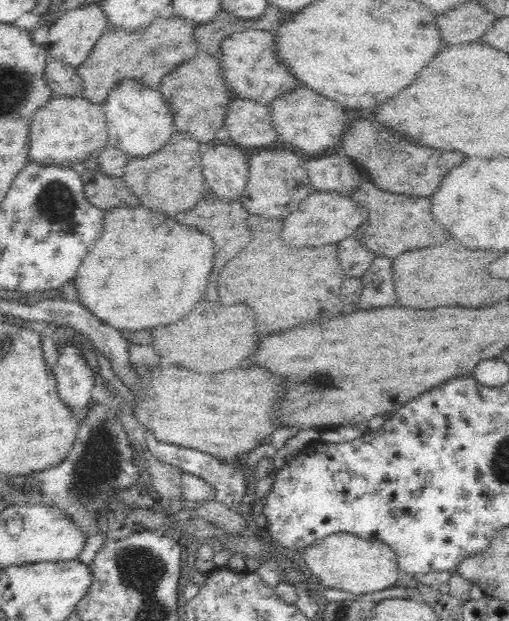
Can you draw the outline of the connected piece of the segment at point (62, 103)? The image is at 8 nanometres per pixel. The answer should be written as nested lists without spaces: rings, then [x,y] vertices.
[[[52,96],[33,114],[29,126],[28,156],[35,163],[81,169],[83,163],[107,144],[107,123],[101,105],[83,96]]]

